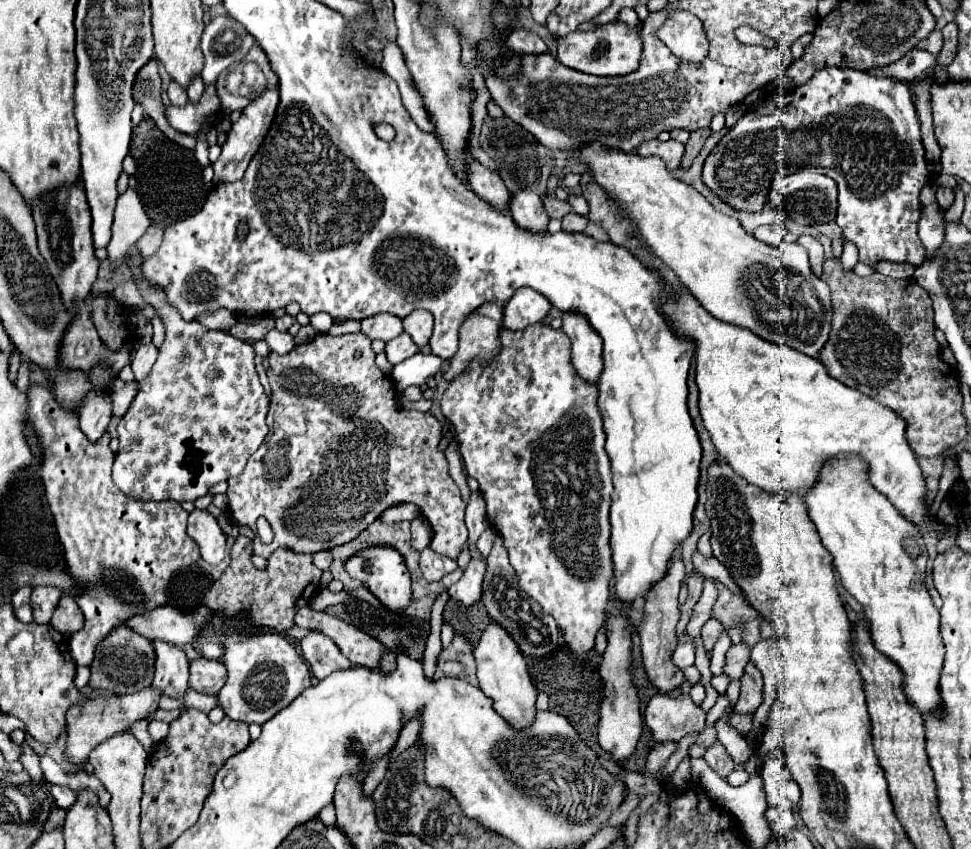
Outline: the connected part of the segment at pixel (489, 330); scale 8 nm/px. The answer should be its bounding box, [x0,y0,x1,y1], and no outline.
[443,304,503,380]

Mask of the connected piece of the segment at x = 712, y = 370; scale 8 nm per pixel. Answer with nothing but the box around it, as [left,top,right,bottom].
[665,290,951,538]

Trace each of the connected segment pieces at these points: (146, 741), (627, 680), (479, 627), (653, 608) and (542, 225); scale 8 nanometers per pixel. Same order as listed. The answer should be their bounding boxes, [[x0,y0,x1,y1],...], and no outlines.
[[129,720,155,752],[599,598,643,762],[443,600,489,646],[639,554,685,692],[511,192,549,234]]

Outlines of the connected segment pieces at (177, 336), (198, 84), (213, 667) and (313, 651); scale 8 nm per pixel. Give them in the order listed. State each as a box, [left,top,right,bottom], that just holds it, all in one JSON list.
[[113,256,269,502],[187,78,205,102],[189,658,227,694],[301,634,351,680]]

